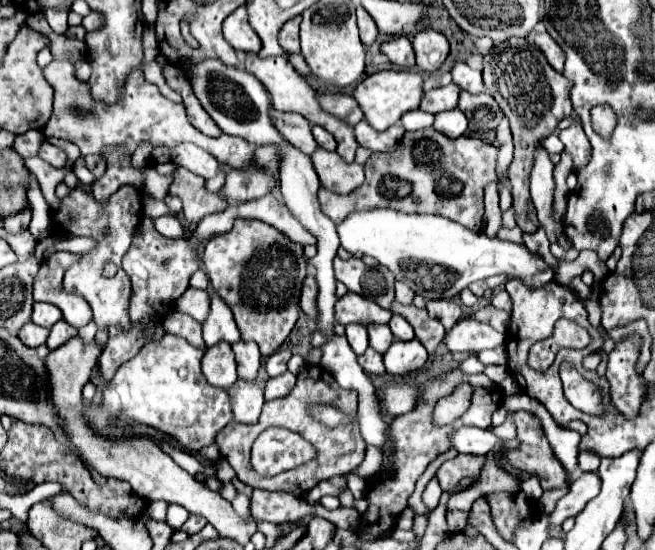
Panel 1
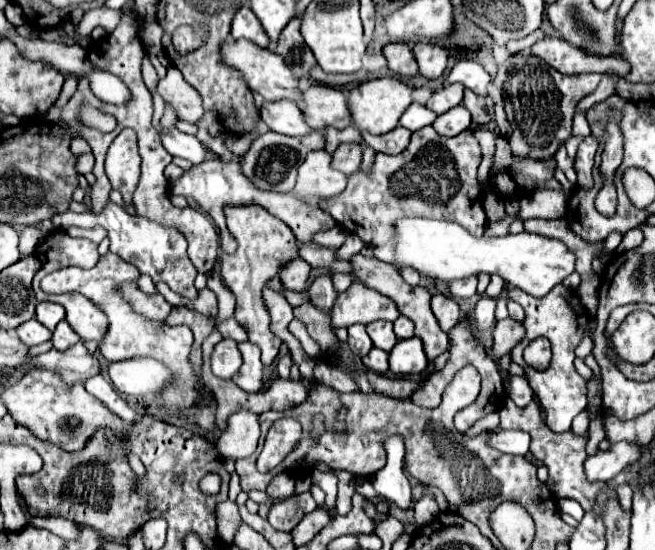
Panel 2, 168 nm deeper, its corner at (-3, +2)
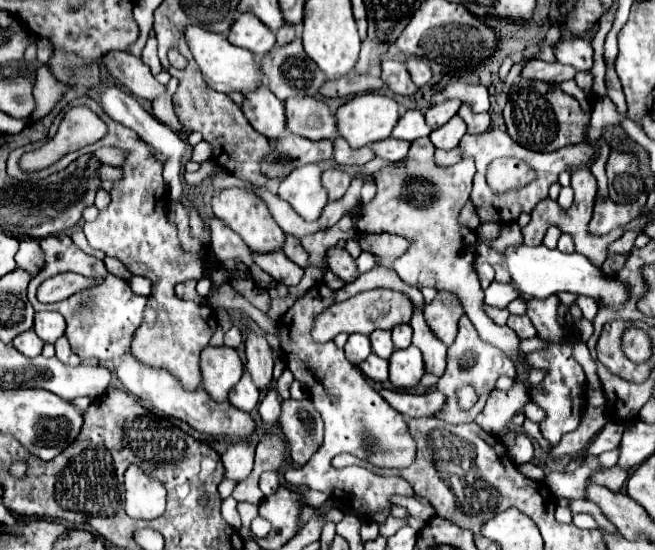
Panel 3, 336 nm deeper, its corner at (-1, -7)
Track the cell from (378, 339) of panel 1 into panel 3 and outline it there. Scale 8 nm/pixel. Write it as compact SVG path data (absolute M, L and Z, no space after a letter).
M374 331L374 333L370 333L370 343L372 343L372 349L374 349L376 355L380 355L382 359L390 359L390 355L394 351L390 331Z

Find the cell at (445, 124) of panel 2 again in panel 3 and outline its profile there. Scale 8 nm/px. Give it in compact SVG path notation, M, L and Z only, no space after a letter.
M456 115L456 117L452 117L452 121L448 121L444 127L432 131L432 133L430 133L430 141L434 143L434 147L450 151L450 149L458 147L460 139L462 139L464 135L466 135L466 123Z

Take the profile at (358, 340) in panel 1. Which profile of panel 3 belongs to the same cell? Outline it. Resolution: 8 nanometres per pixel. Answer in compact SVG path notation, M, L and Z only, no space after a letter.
M350 335L348 337L348 343L344 345L344 351L346 351L346 357L348 361L352 363L362 363L370 353L372 353L372 347L370 347L370 339L366 335Z

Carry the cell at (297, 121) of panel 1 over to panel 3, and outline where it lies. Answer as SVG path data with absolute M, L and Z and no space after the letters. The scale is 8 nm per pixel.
M260 83L260 89L246 93L246 99L242 103L242 111L250 125L266 135L268 139L280 137L286 131L284 125L284 103L270 93L268 85Z

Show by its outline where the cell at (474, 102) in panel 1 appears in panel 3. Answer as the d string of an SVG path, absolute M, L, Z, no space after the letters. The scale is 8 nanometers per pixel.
M462 105L460 111L458 111L458 115L464 119L464 123L468 127L468 133L472 133L472 135L484 133L488 129L488 125L490 125L490 115L488 113L478 113L476 115L476 113L470 111L468 105Z

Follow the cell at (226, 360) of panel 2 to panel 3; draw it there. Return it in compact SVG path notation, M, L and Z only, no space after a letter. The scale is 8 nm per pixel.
M206 347L200 355L202 387L208 395L222 403L228 399L230 389L240 381L244 365L236 349L230 347Z

